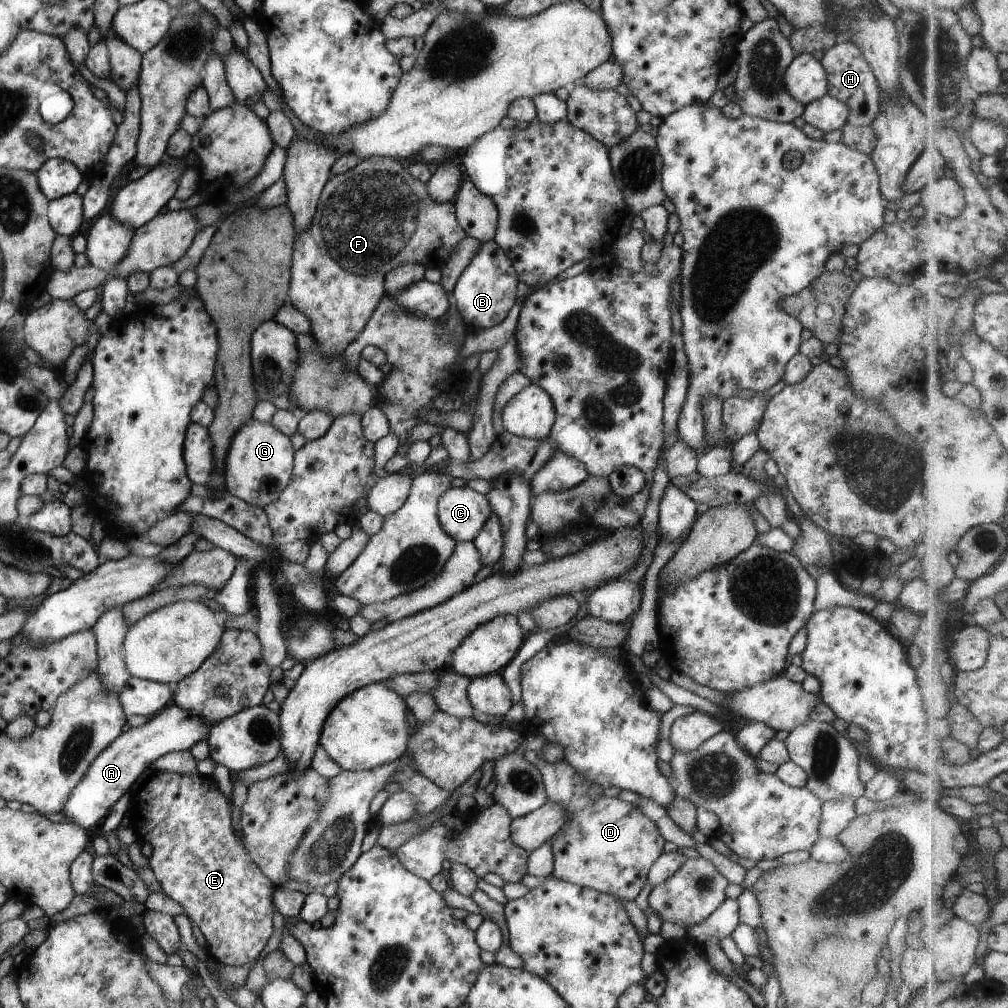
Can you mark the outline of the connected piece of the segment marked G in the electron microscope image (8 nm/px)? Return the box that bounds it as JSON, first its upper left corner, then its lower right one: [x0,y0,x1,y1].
[222,419,293,509]

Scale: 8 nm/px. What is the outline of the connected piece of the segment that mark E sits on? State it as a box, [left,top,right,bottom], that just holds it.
[127,770,275,966]

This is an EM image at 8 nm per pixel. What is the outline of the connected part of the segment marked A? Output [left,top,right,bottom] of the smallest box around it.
[63,702,211,830]

